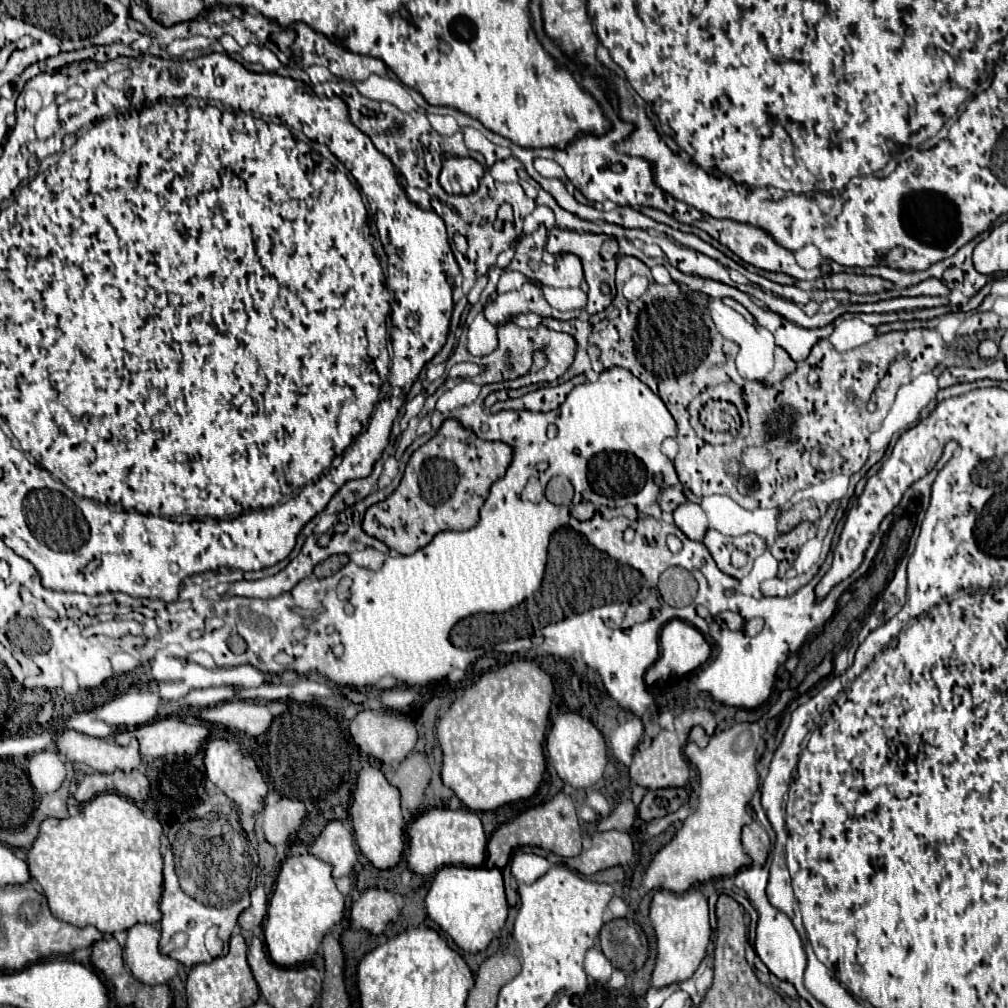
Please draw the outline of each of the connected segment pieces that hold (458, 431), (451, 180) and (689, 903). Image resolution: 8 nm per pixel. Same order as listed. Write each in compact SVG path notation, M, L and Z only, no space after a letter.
M445 419L437 435L421 445L405 467L399 487L383 501L367 509L363 529L397 553L415 553L439 531L465 531L479 521L479 509L493 481L503 477L511 463L511 447L501 441L481 441L455 419Z
M449 157L441 169L441 187L449 195L467 195L477 191L479 179L483 177L483 167L471 157Z
M695 887L685 891L685 895L657 891L651 901L651 923L657 935L657 961L651 973L651 987L663 989L689 979L707 955L707 945L711 941L707 899Z

